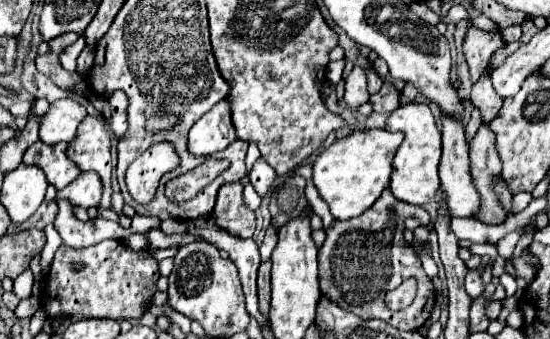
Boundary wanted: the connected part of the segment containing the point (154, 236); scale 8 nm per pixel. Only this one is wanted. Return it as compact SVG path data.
M151 228L145 232L145 238L149 240L151 248L169 248L169 246L177 246L177 244L187 244L187 242L195 242L199 238L195 236L187 236L187 234L177 234L177 236L167 236L163 234L159 228Z

